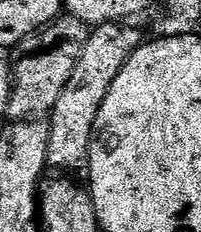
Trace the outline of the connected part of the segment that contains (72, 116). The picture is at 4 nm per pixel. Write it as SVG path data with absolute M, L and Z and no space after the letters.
M106 23L103 27L91 30L84 45L84 53L80 53L80 61L76 61L76 69L72 69L72 77L68 77L64 93L60 93L60 101L56 101L54 110L48 115L50 132L46 161L51 168L59 167L62 173L87 170L90 142L94 136L94 122L100 113L100 105L104 97L108 97L108 89L112 81L116 81L118 71L130 60L130 54L144 42L144 36L134 27L137 26Z

